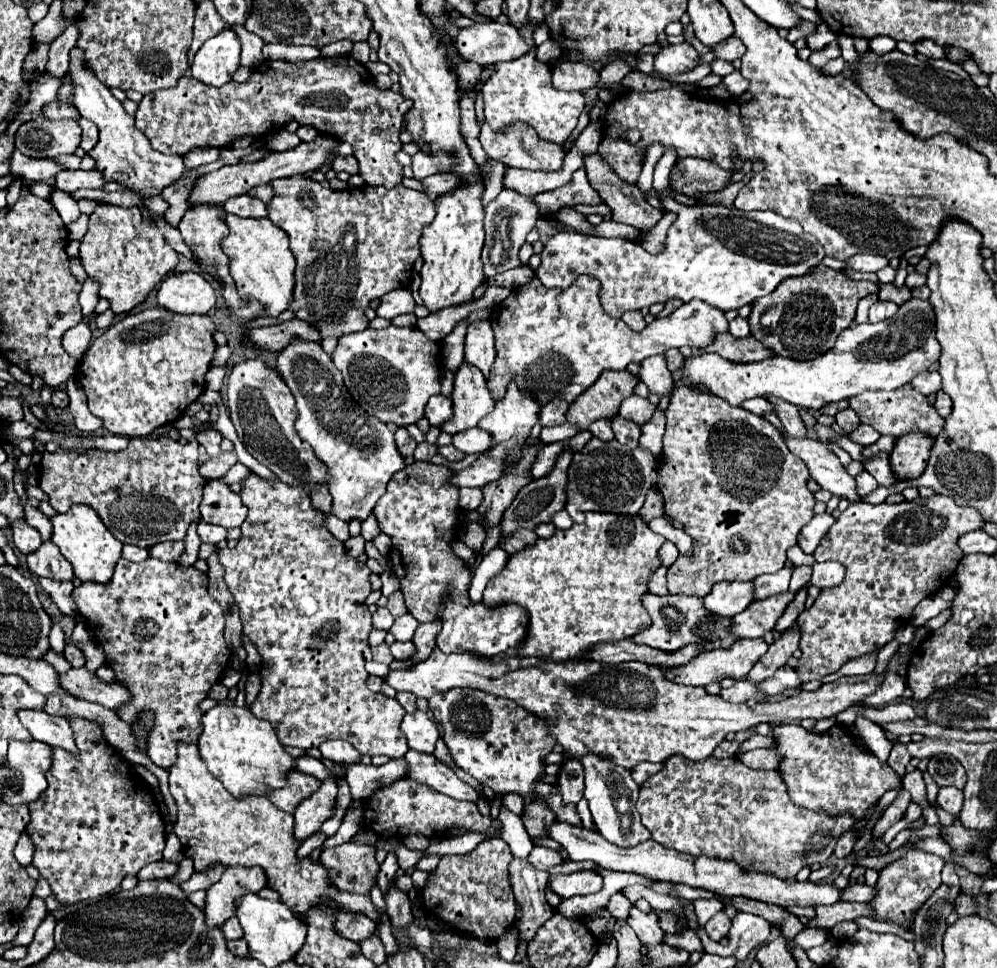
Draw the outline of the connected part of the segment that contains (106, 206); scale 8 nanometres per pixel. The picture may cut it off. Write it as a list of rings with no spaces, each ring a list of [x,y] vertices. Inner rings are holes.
[[[97,202],[95,212],[89,216],[89,230],[81,240],[79,256],[83,260],[83,266],[91,278],[99,282],[99,296],[107,298],[111,302],[111,310],[115,314],[125,314],[133,306],[141,304],[147,294],[177,266],[177,252],[165,242],[165,236],[161,230],[157,230],[157,224],[153,224],[151,218],[143,216],[143,208],[121,208],[109,202]]]

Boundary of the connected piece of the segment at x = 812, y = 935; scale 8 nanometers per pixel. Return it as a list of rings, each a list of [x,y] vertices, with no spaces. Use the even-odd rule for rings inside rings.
[[[805,928],[801,934],[797,934],[795,938],[787,940],[787,948],[793,950],[795,946],[803,948],[803,950],[809,950],[809,948],[815,948],[819,944],[823,944],[827,940],[827,930],[819,930],[819,928]]]

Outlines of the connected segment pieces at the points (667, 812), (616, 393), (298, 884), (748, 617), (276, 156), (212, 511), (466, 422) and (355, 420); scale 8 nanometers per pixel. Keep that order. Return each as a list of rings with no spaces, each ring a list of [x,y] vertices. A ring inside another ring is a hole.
[[[669,756],[663,762],[663,770],[653,774],[641,784],[637,812],[641,814],[643,826],[651,832],[653,840],[665,848],[685,852],[691,856],[713,856],[721,860],[733,860],[745,870],[761,870],[777,878],[791,880],[801,868],[813,864],[825,864],[833,854],[837,838],[853,828],[853,818],[841,814],[829,818],[825,812],[811,812],[797,808],[775,770],[753,770],[739,762],[739,758],[715,758],[709,756],[701,762],[693,762],[681,756]]]
[[[627,370],[603,372],[597,382],[569,406],[569,414],[565,414],[567,424],[577,426],[579,430],[587,430],[597,418],[615,416],[619,404],[633,394],[637,382],[639,378]]]
[[[177,742],[177,760],[169,768],[169,790],[177,802],[177,824],[175,834],[179,836],[185,854],[193,858],[195,870],[221,862],[225,866],[261,866],[269,878],[267,886],[281,894],[295,914],[305,914],[313,904],[333,898],[345,912],[363,912],[379,922],[379,912],[371,904],[369,896],[341,894],[329,880],[327,870],[313,864],[309,858],[299,862],[295,852],[299,844],[293,840],[293,816],[275,808],[267,798],[233,798],[221,786],[221,782],[205,768],[197,746]]]
[[[791,592],[777,594],[759,602],[753,602],[743,610],[741,614],[733,616],[731,624],[731,634],[737,638],[763,638],[767,630],[771,630],[777,622],[777,618],[783,614],[785,606],[793,600]]]
[[[319,134],[313,142],[301,142],[299,146],[285,150],[285,152],[269,152],[265,158],[261,158],[259,162],[253,164],[233,164],[233,166],[223,166],[211,174],[199,176],[191,188],[189,194],[189,206],[201,206],[201,204],[211,204],[211,206],[223,206],[229,198],[247,194],[251,188],[259,186],[259,184],[269,184],[277,178],[291,178],[295,174],[313,174],[317,170],[321,170],[325,164],[329,164],[333,160],[333,146],[335,146],[335,138],[327,136],[327,134]]]
[[[209,480],[203,490],[203,502],[201,502],[201,520],[209,524],[219,524],[223,528],[233,528],[241,526],[243,520],[247,518],[247,506],[241,502],[241,496],[231,490],[229,484],[223,480]]]
[[[463,362],[455,374],[453,390],[453,418],[441,426],[443,432],[457,434],[473,428],[481,418],[493,410],[495,402],[485,386],[485,376],[475,366]]]
[[[293,338],[285,350],[277,352],[273,368],[281,374],[297,402],[295,428],[299,436],[311,444],[317,458],[329,468],[329,492],[333,496],[331,514],[345,522],[351,518],[365,520],[385,494],[391,476],[405,468],[393,432],[355,404],[345,390],[341,372],[333,366],[333,360],[325,354],[319,342],[297,342],[297,338]]]

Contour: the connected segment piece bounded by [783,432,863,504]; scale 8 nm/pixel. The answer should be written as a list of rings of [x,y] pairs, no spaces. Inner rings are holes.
[[[785,432],[785,442],[789,446],[789,450],[793,450],[793,454],[797,454],[799,458],[805,460],[811,478],[823,488],[829,490],[831,494],[849,500],[851,504],[855,502],[863,502],[863,498],[857,494],[857,482],[855,478],[845,470],[845,466],[839,462],[839,458],[827,450],[825,444],[821,442],[813,442],[809,438],[789,438]]]

